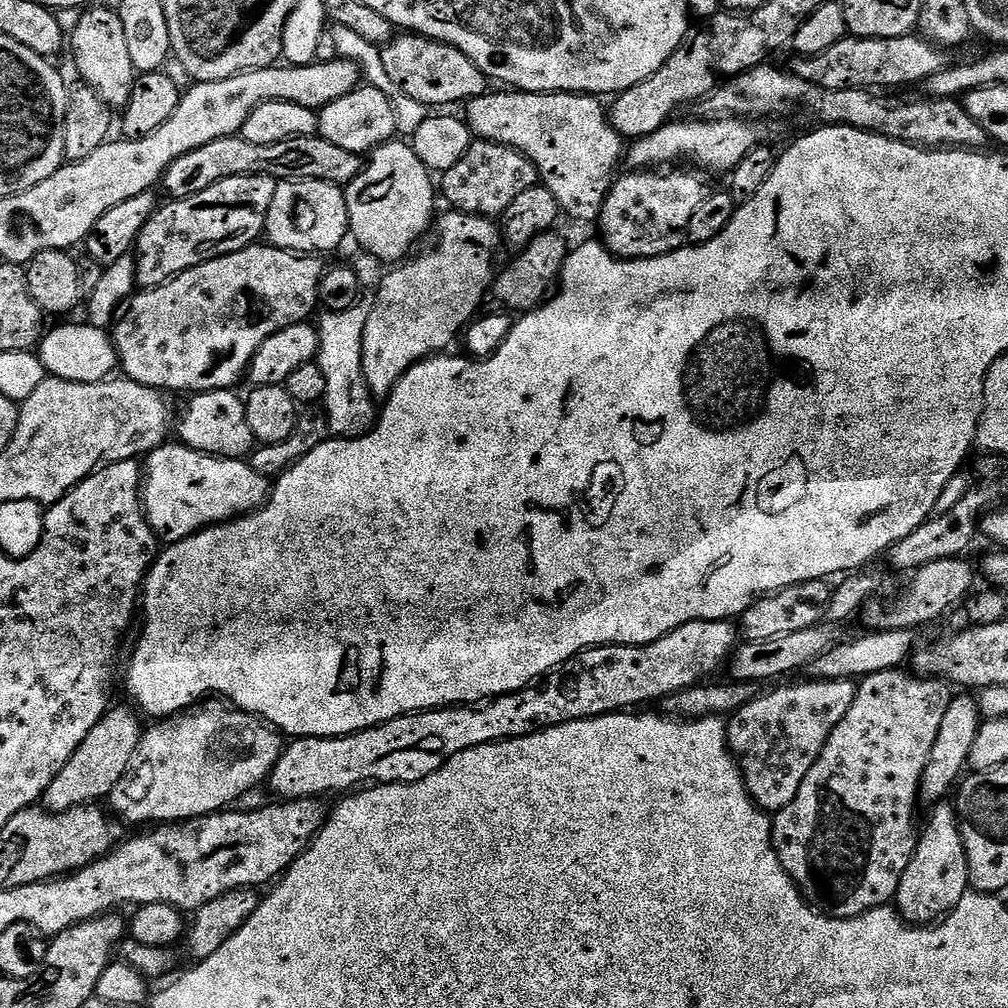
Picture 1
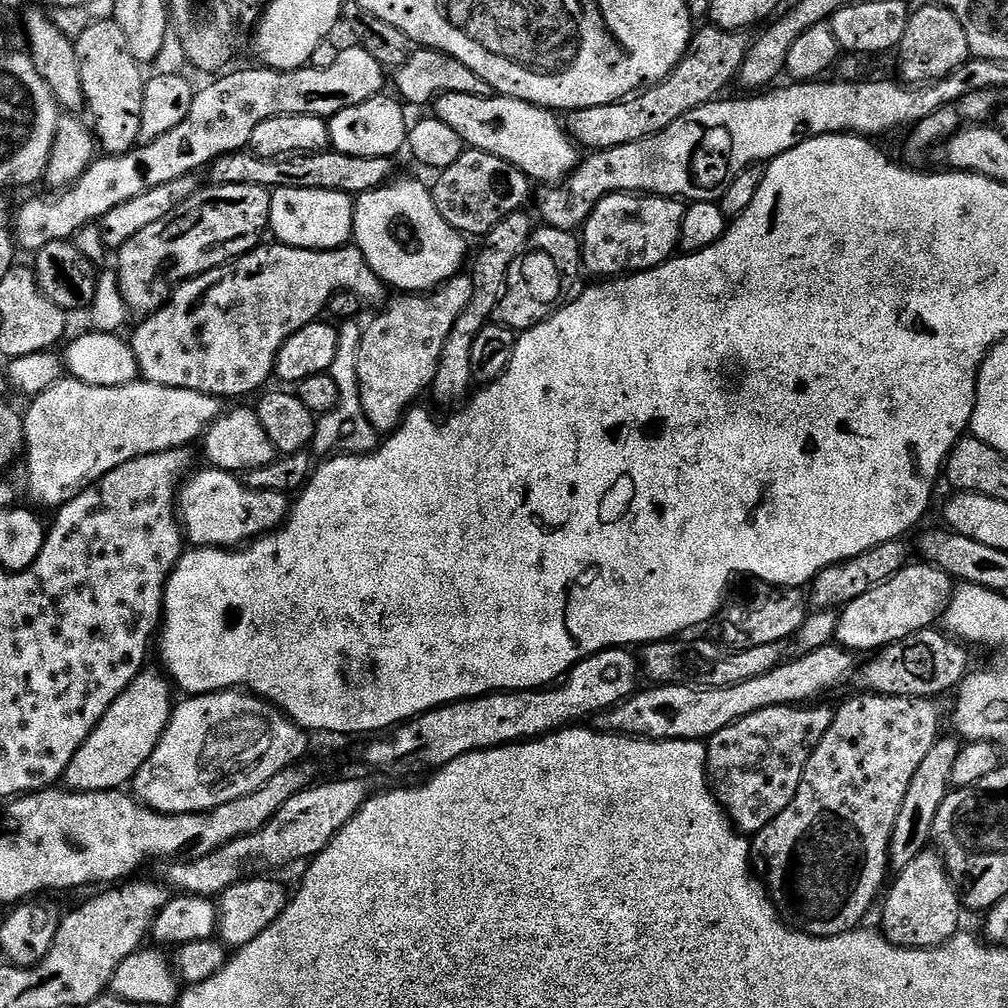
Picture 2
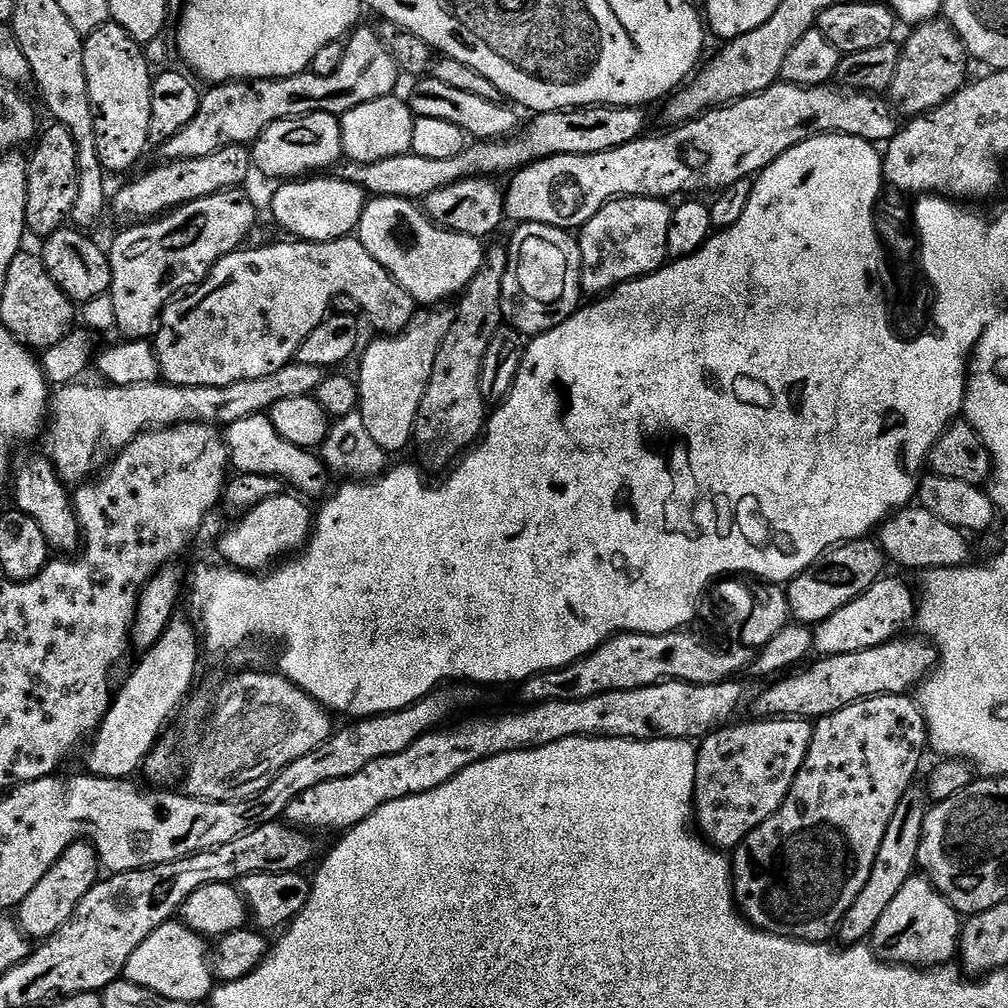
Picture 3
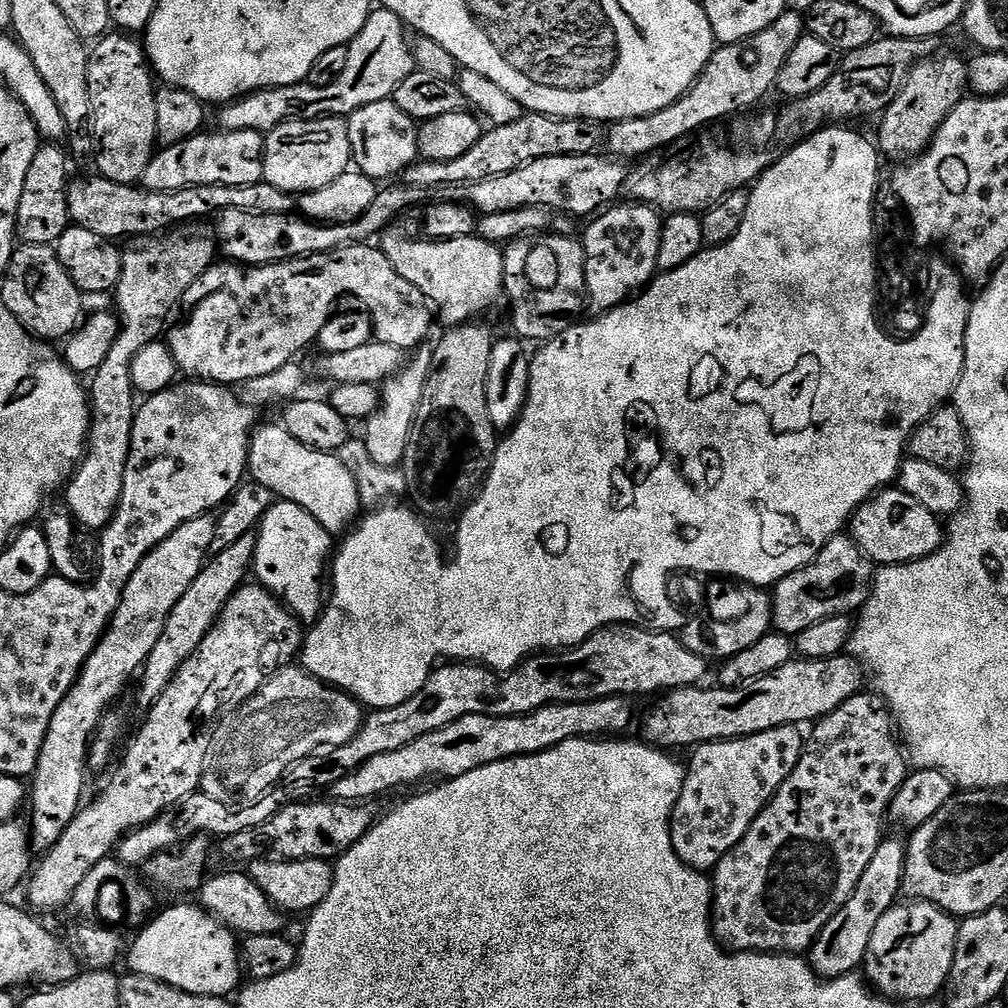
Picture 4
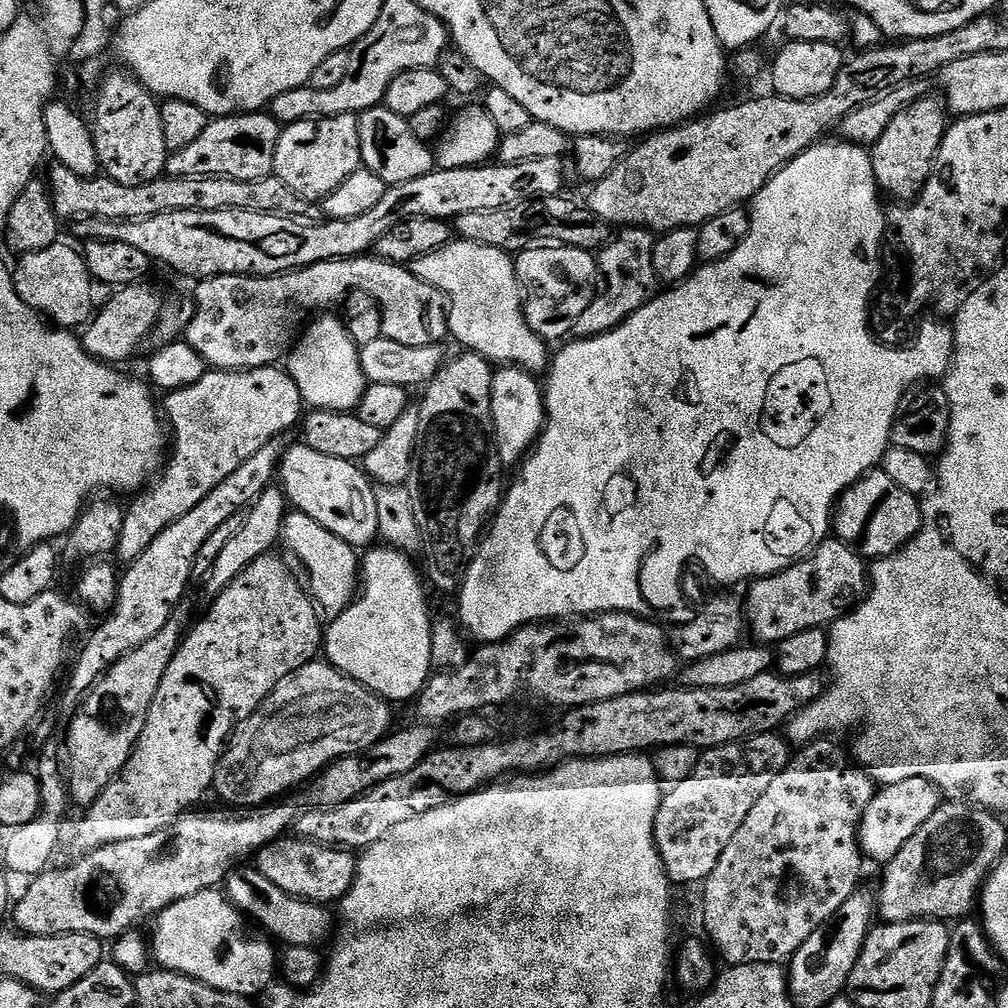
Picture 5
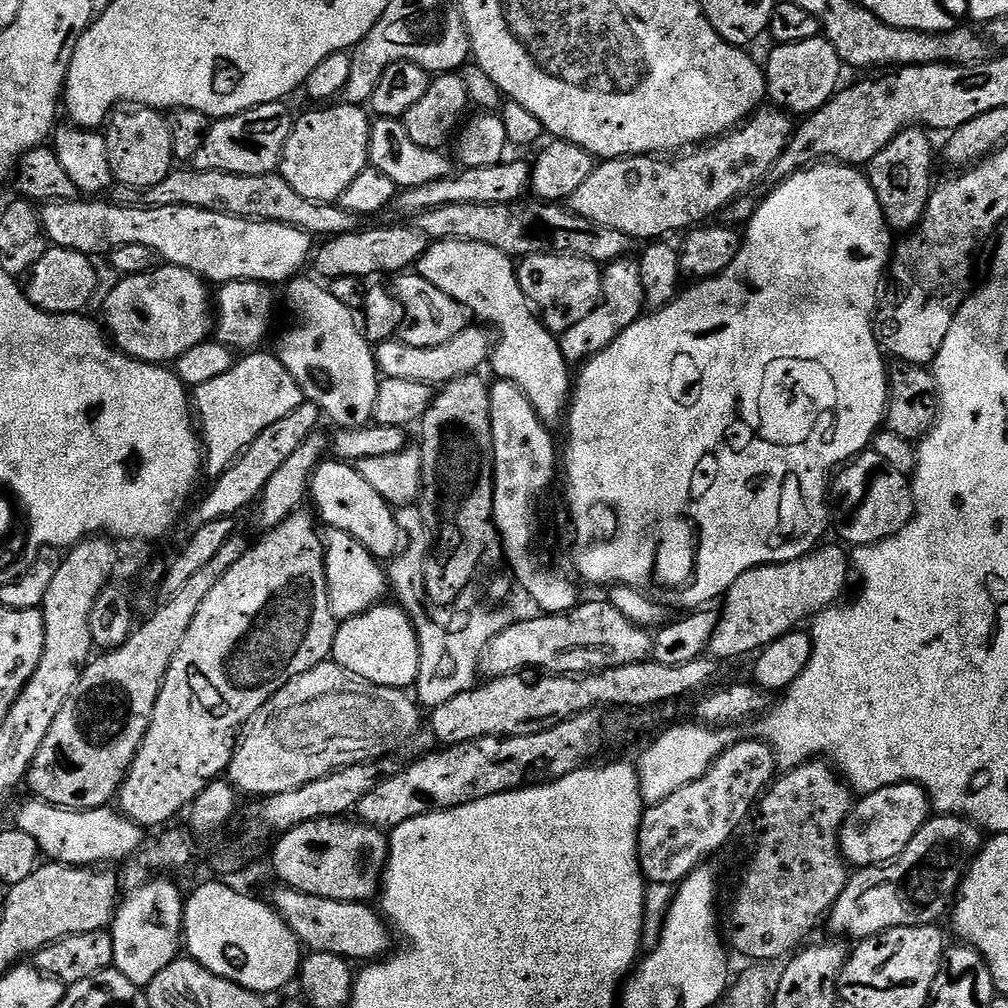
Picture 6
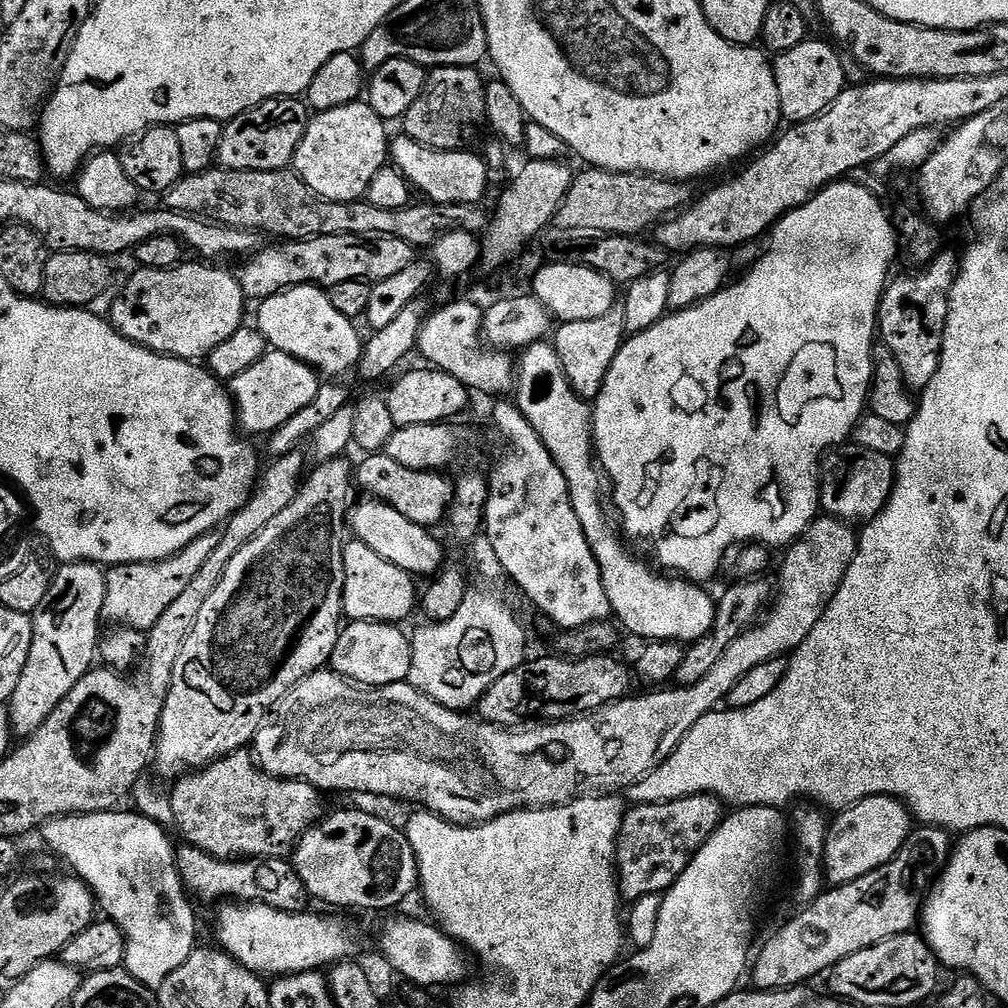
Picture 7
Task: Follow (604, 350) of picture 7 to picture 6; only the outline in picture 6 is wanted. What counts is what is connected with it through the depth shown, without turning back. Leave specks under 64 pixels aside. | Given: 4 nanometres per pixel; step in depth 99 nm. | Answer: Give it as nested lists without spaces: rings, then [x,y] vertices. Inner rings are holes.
[[[625,258],[605,264],[602,275],[605,293],[600,305],[590,310],[590,314],[586,314],[582,322],[574,322],[570,330],[559,333],[562,358],[566,358],[570,366],[583,365],[584,361],[589,360],[591,356],[597,356],[602,350],[606,350],[606,346],[610,346],[610,342],[614,342],[618,334],[625,332],[635,320],[645,315],[646,305],[639,259]]]

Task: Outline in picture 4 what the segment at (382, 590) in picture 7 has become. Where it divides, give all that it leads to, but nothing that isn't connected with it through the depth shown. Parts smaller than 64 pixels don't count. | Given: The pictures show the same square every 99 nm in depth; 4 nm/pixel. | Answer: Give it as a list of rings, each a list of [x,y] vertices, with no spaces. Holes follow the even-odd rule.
[[[277,499],[260,519],[260,526],[256,532],[252,572],[260,587],[272,593],[301,625],[315,624],[326,607],[326,569],[334,552],[332,540],[334,540],[333,533],[327,532],[305,508],[289,500]]]

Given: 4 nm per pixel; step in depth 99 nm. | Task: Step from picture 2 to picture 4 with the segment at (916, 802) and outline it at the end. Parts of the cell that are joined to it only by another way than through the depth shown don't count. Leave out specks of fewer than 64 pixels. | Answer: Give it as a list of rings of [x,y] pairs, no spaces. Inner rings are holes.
[[[889,838],[880,842],[846,905],[819,932],[818,938],[809,948],[809,964],[820,979],[829,980],[851,975],[863,965],[870,937],[874,934],[879,919],[895,907],[901,895],[907,847],[902,840]]]

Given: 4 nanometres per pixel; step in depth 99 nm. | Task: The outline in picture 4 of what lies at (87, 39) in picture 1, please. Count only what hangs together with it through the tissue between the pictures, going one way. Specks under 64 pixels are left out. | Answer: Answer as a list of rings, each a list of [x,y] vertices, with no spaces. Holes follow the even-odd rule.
[[[105,34],[95,41],[88,58],[88,80],[89,80],[89,96],[90,96],[90,144],[94,149],[94,156],[96,152],[96,168],[95,171],[99,175],[106,177],[110,182],[115,184],[135,184],[139,185],[144,178],[144,171],[146,166],[150,166],[153,156],[158,151],[156,143],[156,131],[158,130],[158,117],[154,111],[154,102],[156,101],[156,93],[158,91],[157,81],[154,79],[154,73],[148,63],[148,54],[144,50],[144,45],[139,39],[133,38],[128,34],[116,34],[120,36],[112,36],[113,34]]]

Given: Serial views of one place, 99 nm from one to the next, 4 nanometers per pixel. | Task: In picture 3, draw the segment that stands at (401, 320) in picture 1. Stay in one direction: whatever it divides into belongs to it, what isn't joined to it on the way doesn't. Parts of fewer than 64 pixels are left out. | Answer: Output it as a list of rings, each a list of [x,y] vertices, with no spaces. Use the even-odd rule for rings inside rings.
[[[420,310],[412,319],[412,323],[402,332],[384,334],[368,349],[363,349],[360,360],[360,402],[358,411],[362,423],[370,438],[384,452],[395,454],[411,445],[416,431],[418,410],[422,406],[422,398],[430,383],[430,374],[434,370],[434,358],[438,358],[438,350],[442,346],[442,338],[446,338],[446,330],[456,320],[456,312],[440,312],[444,310]]]

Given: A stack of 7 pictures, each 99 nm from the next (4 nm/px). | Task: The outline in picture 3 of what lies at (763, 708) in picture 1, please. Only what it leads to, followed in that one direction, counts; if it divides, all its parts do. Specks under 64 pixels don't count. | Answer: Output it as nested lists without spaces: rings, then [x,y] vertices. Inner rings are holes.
[[[752,718],[749,724],[735,724],[736,723],[733,723],[731,726],[721,726],[715,729],[711,734],[705,735],[703,739],[699,741],[698,751],[696,753],[696,793],[692,799],[694,805],[694,824],[698,829],[699,835],[703,837],[711,847],[717,850],[735,850],[754,829],[758,826],[762,826],[762,822],[766,822],[766,818],[770,818],[778,811],[786,798],[786,794],[790,794],[790,786],[794,786],[794,778],[798,774],[798,770],[802,770],[802,762],[810,750],[810,742],[812,741],[813,725],[807,720],[794,720],[791,718]]]

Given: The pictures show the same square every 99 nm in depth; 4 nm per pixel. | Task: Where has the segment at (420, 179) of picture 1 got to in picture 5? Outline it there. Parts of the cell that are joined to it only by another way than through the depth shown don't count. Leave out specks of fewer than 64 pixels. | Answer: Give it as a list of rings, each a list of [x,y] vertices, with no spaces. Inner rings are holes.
[[[453,239],[446,246],[412,261],[411,270],[444,295],[448,330],[461,349],[480,353],[493,366],[515,366],[540,374],[549,367],[549,345],[540,339],[524,317],[524,297],[509,253],[494,246]]]

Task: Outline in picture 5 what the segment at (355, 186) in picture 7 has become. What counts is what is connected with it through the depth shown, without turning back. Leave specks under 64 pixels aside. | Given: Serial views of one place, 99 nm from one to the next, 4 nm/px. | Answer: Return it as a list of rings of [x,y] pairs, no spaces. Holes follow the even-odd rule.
[[[355,115],[326,116],[287,125],[278,138],[278,150],[274,150],[274,175],[303,200],[322,202],[362,167],[359,125]]]

